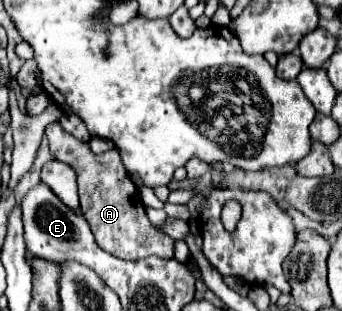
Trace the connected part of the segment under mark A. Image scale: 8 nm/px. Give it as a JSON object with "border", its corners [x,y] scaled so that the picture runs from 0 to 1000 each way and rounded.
{"border":[[[146,395],[135,408],[135,441],[146,453],[146,486],[158,511],[199,524],[222,550],[240,691],[304,807],[351,833],[415,833],[439,820],[462,820],[474,833],[509,826],[512,772],[462,743],[433,711],[421,653],[404,627],[404,601],[374,569],[374,550],[363,543],[351,492],[339,479],[310,486],[298,498],[275,498],[257,460],[240,460],[216,434],[193,428],[175,395]]]}

